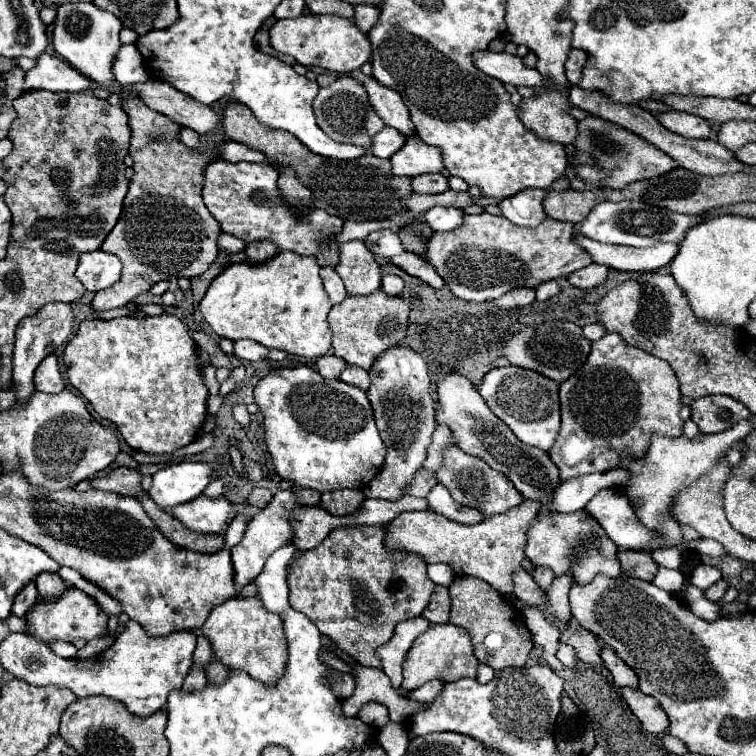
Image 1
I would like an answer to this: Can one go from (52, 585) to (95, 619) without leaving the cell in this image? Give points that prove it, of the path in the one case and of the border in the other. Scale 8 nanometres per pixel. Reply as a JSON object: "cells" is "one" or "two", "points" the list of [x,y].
{"cells":"two","points":[[38,601],[57,601],[59,598],[64,597],[64,595],[72,587]]}

